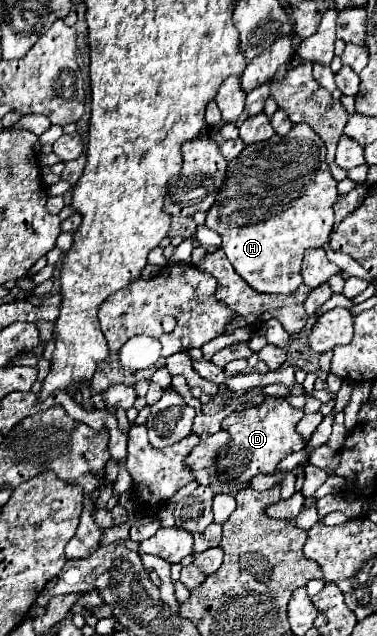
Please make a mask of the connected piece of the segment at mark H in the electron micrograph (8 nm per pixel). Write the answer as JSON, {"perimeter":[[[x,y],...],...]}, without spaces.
{"perimeter":[[[295,125],[287,137],[273,135],[269,141],[247,145],[247,147],[243,149],[243,153],[227,165],[227,175],[225,175],[223,187],[219,189],[219,195],[215,197],[215,203],[213,203],[213,207],[209,209],[209,213],[207,213],[207,223],[205,223],[205,225],[207,225],[209,229],[217,231],[217,233],[223,237],[221,249],[225,251],[229,263],[233,265],[233,269],[235,269],[255,291],[261,291],[261,293],[293,293],[293,291],[301,285],[301,261],[303,261],[305,249],[323,247],[323,245],[329,241],[329,235],[331,235],[331,229],[333,229],[333,203],[335,203],[335,201],[337,201],[337,181],[331,177],[329,167],[327,167],[327,163],[325,163],[325,143],[319,139],[319,135],[315,135],[315,131],[311,131],[311,127],[307,127],[307,125]]]}

